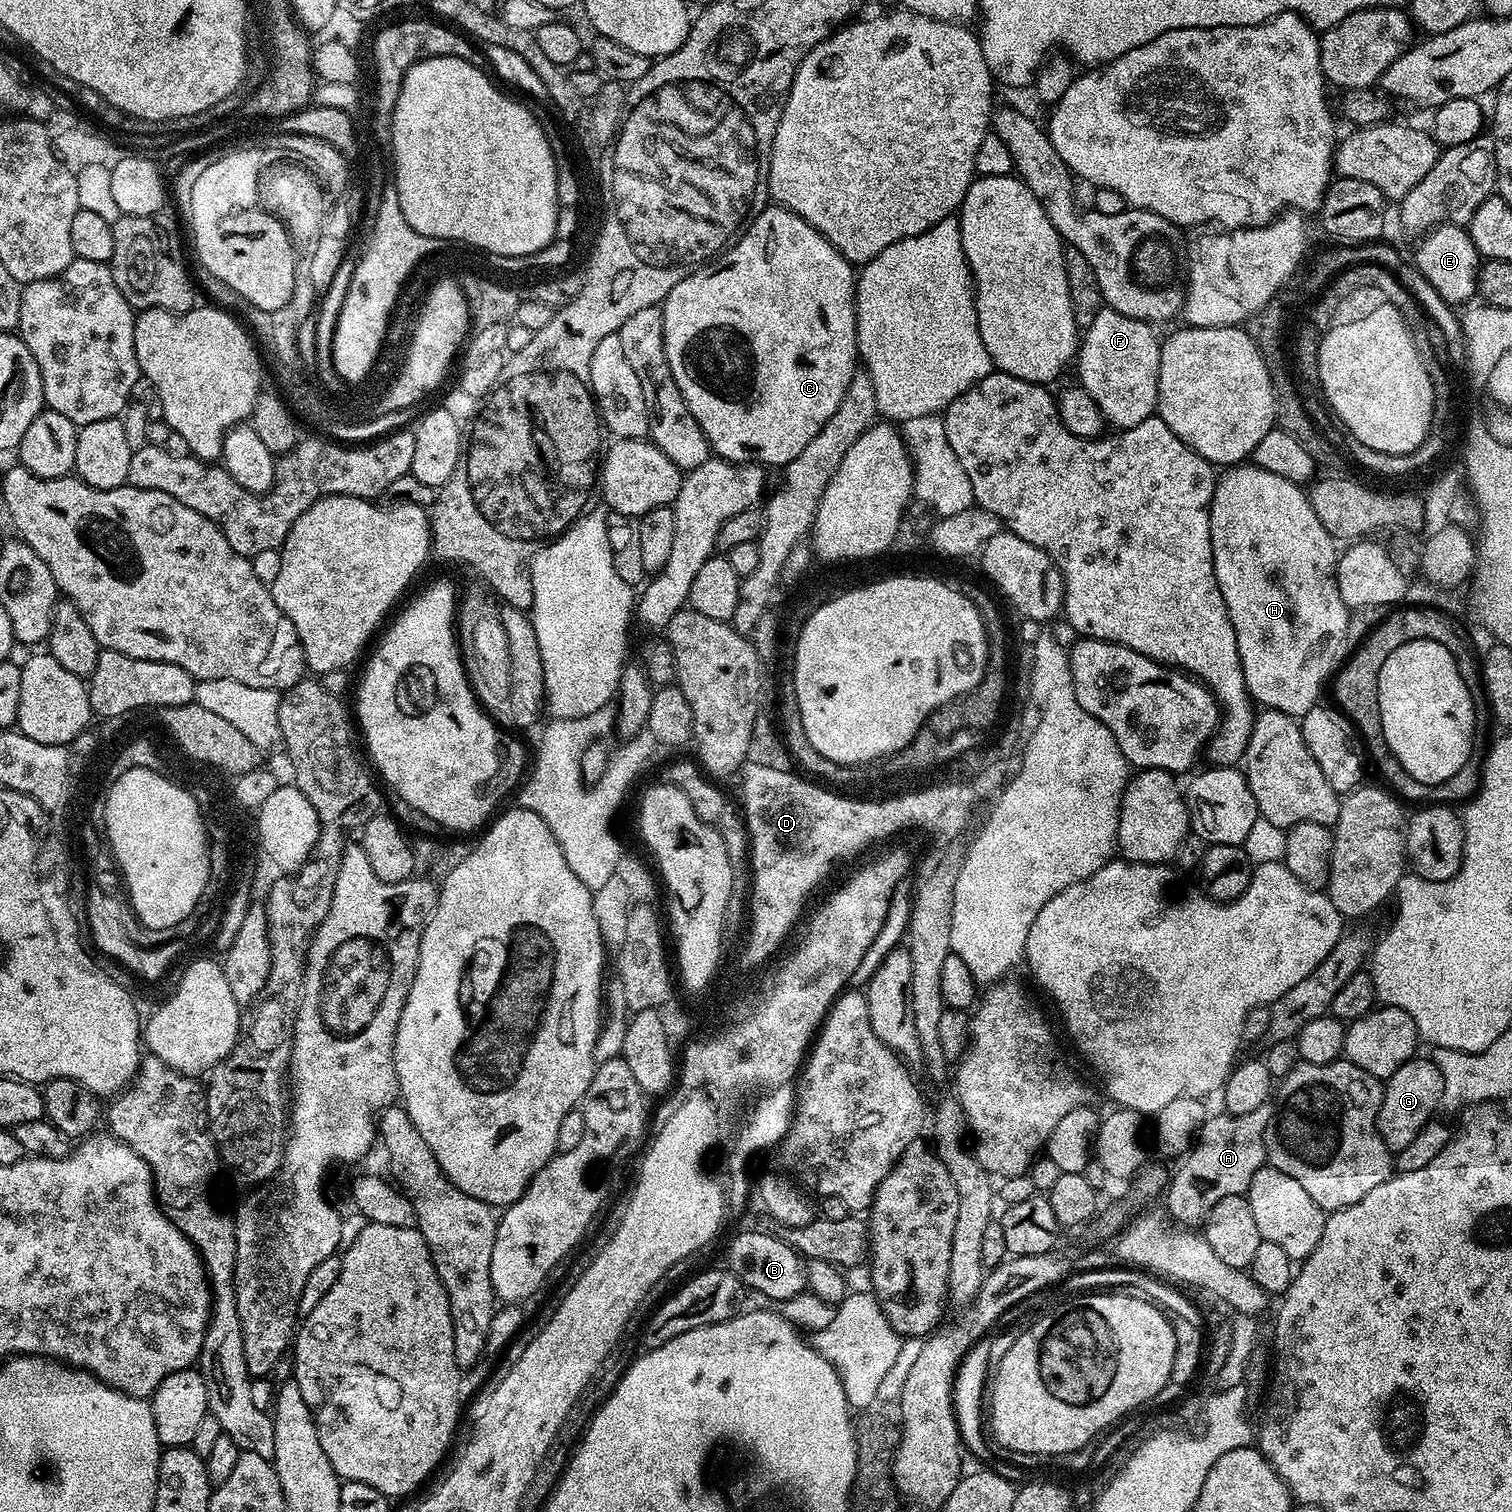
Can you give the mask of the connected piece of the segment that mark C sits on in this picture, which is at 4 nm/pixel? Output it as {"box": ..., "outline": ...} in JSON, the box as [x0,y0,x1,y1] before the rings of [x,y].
{"box":[662,206,858,466],"outline":[[[769,206],[754,218],[754,222],[745,228],[742,235],[727,250],[720,253],[715,260],[690,274],[670,294],[662,305],[664,309],[664,353],[670,366],[670,374],[674,374],[674,382],[678,382],[678,390],[682,390],[682,398],[686,398],[686,406],[690,414],[702,426],[702,434],[706,434],[708,447],[721,460],[730,460],[734,464],[777,464],[783,466],[790,463],[810,442],[814,442],[814,434],[830,422],[830,414],[838,410],[838,402],[842,402],[842,394],[846,394],[846,386],[854,378],[858,370],[858,353],[856,350],[856,276],[853,265],[832,245],[825,236],[818,234],[814,226],[806,223],[801,216],[794,214],[789,208]]]}

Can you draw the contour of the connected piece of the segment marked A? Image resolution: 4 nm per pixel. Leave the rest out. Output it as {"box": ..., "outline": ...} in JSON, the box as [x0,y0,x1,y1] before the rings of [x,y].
{"box":[1166,1103,1272,1226],"outline":[[[1271,1103],[1250,1110],[1250,1114],[1230,1116],[1209,1115],[1196,1138],[1195,1147],[1179,1161],[1180,1169],[1171,1173],[1166,1188],[1166,1212],[1177,1225],[1200,1226],[1207,1220],[1210,1210],[1227,1196],[1245,1195],[1258,1170],[1265,1167],[1268,1151],[1264,1145],[1264,1132],[1272,1121]]]}

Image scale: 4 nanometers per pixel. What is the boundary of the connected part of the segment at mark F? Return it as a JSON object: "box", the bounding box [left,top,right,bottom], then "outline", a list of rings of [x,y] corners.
{"box":[1076,306,1161,429],"outline":[[[1105,306],[1081,337],[1076,355],[1079,385],[1094,398],[1105,421],[1117,429],[1133,428],[1155,413],[1161,341],[1153,331],[1147,321],[1127,318]]]}

